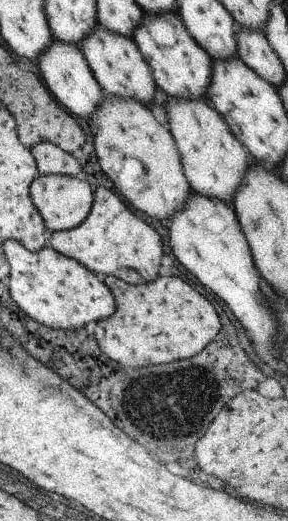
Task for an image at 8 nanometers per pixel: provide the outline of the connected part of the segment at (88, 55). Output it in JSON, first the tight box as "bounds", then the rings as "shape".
{"bounds":[78,23,155,105],"shape":[[[96,23],[91,32],[79,41],[78,48],[104,93],[137,99],[144,105],[151,103],[155,87],[151,69],[131,38],[115,34]]]}

